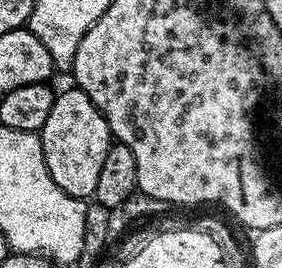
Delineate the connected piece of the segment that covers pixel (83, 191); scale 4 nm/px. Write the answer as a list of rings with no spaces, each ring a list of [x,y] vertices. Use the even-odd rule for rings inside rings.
[[[68,87],[68,92],[60,91],[53,102],[53,110],[49,110],[49,118],[45,118],[45,126],[41,133],[45,166],[53,178],[53,182],[73,198],[86,201],[94,197],[97,190],[97,178],[101,175],[101,166],[105,163],[105,154],[111,149],[113,137],[105,118],[93,106],[93,102],[80,88]]]

